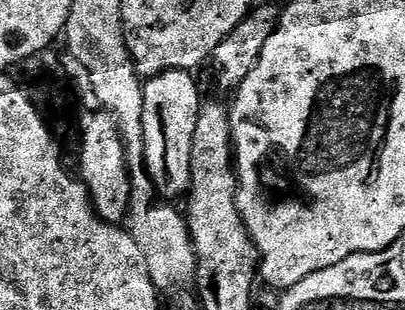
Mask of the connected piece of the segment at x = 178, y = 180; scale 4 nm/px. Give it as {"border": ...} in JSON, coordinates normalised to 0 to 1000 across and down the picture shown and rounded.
{"border":[[[410,229],[356,271],[353,342],[370,355],[370,423],[356,468],[363,548],[388,619],[410,645],[452,635],[472,603],[479,423],[499,342],[479,248],[474,232]]]}

